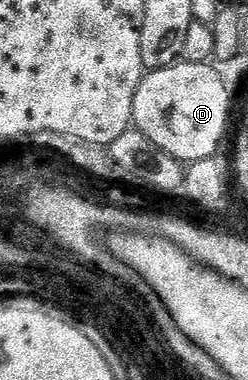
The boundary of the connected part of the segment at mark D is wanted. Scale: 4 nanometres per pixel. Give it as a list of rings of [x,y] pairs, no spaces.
[[[177,62],[168,68],[160,68],[156,72],[148,72],[143,82],[134,94],[134,110],[132,122],[154,146],[158,146],[166,154],[170,154],[181,162],[195,162],[198,160],[211,161],[212,155],[220,148],[224,140],[224,131],[228,128],[228,92],[229,85],[225,84],[223,75],[212,69],[211,63],[186,64]]]

